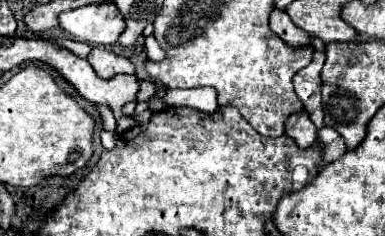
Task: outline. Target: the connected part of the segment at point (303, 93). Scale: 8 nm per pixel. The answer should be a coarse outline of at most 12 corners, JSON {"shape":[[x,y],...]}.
{"shape":[[315,51],[309,67],[293,77],[295,93],[317,127],[323,127],[321,67]]}

